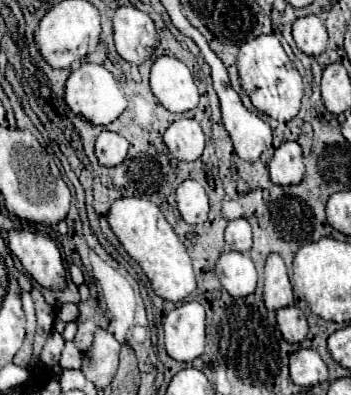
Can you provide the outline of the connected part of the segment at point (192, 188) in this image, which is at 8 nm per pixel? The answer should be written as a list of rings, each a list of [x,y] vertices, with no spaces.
[[[193,179],[183,181],[177,187],[177,205],[179,205],[181,217],[189,225],[205,223],[207,213],[209,213],[209,199],[207,199],[207,193],[201,183],[197,183]]]

